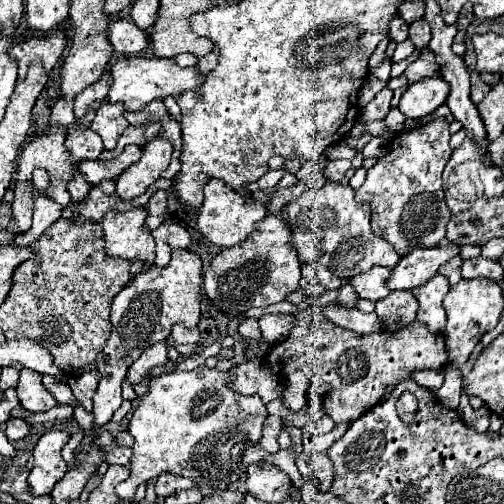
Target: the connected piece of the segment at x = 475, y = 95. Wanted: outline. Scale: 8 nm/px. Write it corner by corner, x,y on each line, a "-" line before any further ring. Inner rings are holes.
471,72
471,100
473,100
475,104
479,104
479,102
487,96
489,90
491,90
491,86
485,84
485,82
479,78
477,72

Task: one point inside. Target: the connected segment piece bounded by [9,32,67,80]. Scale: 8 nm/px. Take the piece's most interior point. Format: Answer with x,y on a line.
47,48

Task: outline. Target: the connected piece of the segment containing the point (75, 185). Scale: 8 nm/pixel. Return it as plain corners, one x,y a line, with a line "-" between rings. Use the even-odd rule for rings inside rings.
77,174
77,176
69,182
69,186
67,186
67,190
69,190
69,194
71,194
73,200
83,200
83,198
87,196
89,188
91,188
91,184
87,184
85,176
81,176
81,174

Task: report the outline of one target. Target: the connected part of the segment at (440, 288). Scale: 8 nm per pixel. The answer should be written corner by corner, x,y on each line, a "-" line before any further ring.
435,274
429,282
413,288
411,292
415,294
415,298
419,302
417,322
425,324
435,334
441,334
445,328
445,322
447,322
443,298
449,292
449,282
441,274

